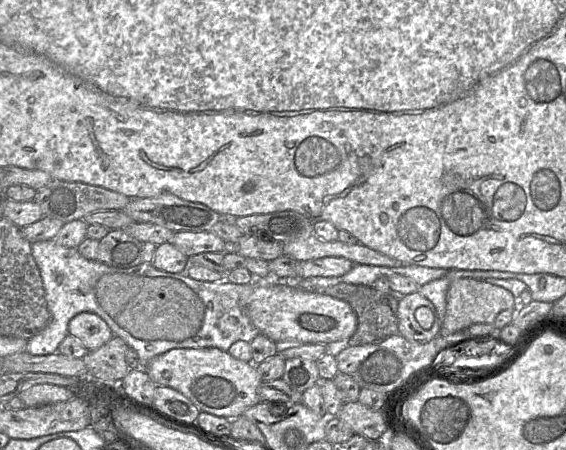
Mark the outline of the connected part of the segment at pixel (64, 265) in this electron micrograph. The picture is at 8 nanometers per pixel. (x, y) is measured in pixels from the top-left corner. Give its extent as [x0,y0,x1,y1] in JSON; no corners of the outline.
[26,240,259,371]

